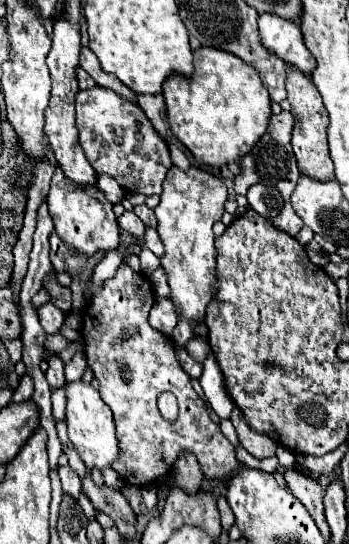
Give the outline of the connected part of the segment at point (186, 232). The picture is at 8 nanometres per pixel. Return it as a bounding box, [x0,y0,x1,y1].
[154,167,226,341]

